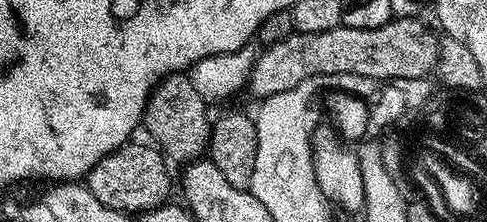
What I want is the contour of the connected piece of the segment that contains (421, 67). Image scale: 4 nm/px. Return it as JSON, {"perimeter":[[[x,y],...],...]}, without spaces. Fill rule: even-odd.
{"perimeter":[[[418,16],[395,17],[381,27],[333,27],[333,31],[291,33],[281,43],[266,46],[251,69],[249,93],[255,99],[289,91],[305,79],[321,75],[365,75],[376,83],[427,77],[439,62],[440,38]]]}

